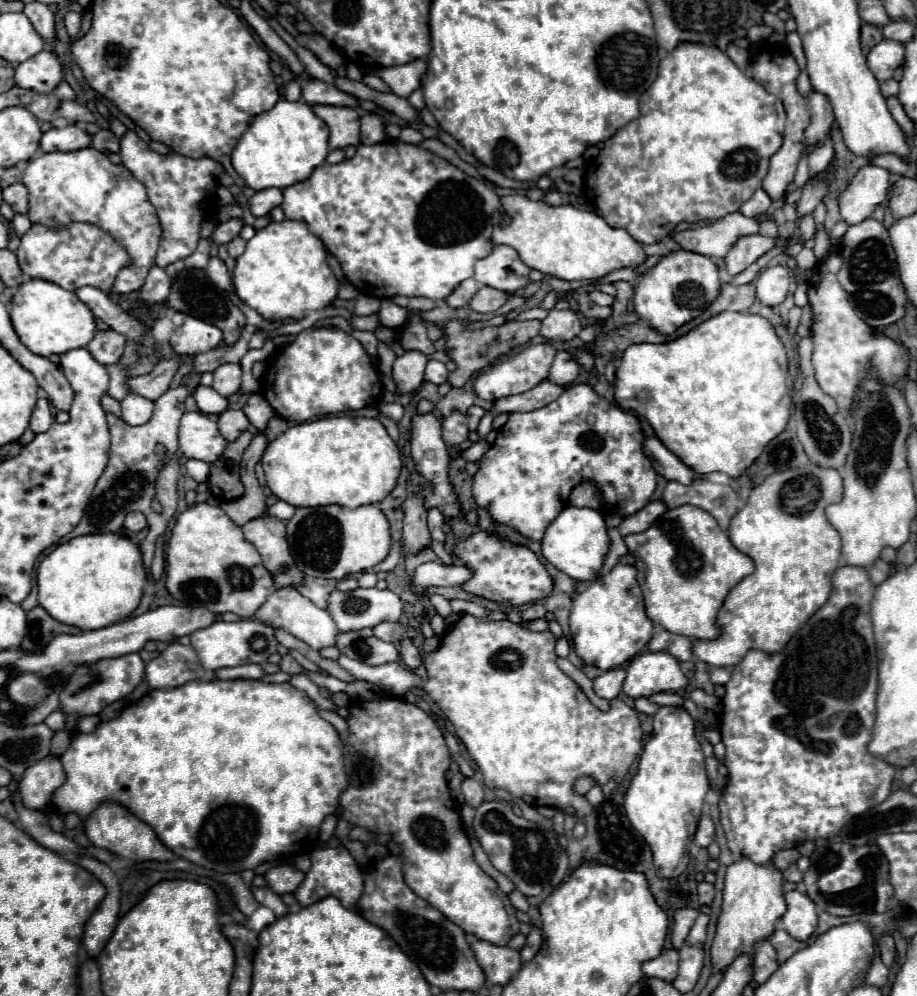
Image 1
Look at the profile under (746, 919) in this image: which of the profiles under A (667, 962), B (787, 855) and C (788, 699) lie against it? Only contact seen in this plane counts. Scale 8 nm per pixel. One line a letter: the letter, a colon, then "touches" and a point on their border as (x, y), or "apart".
A: apart
B: touches (777, 867)
C: touches (753, 861)

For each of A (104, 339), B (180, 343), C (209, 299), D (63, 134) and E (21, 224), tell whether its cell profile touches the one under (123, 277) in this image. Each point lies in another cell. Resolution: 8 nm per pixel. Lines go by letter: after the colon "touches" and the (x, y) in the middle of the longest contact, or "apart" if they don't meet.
A: apart
B: apart
C: apart
D: touches (64, 151)
E: touches (29, 218)

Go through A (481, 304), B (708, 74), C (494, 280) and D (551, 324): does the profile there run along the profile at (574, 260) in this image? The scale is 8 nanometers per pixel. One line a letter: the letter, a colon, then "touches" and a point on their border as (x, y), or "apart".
A: apart
B: touches (618, 228)
C: touches (517, 252)
D: apart

